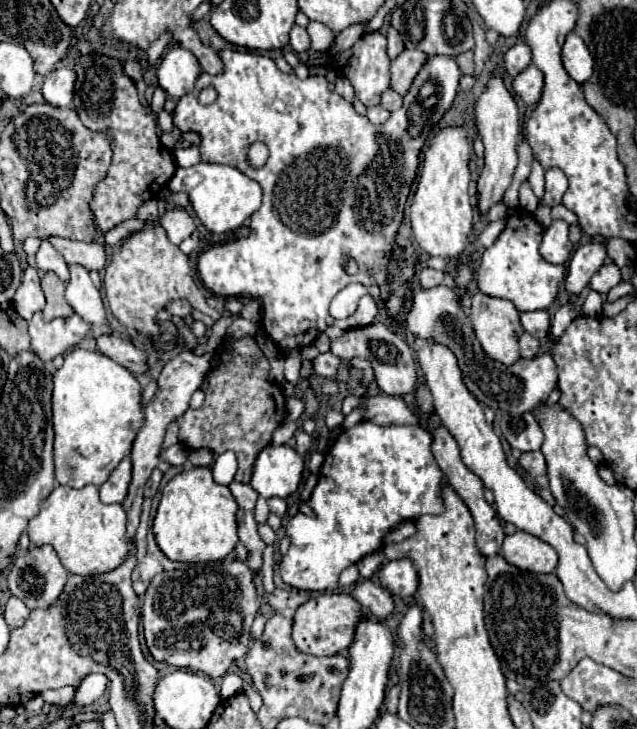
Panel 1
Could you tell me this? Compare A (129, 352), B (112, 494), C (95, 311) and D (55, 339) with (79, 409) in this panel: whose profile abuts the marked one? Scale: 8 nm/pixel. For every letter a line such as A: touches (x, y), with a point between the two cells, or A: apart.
A: touches (115, 361)
B: touches (113, 469)
C: apart
D: touches (71, 348)

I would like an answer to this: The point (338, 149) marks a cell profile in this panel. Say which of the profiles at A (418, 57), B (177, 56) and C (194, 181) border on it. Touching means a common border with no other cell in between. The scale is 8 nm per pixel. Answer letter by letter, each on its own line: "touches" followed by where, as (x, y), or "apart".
A: touches (417, 72)
B: touches (193, 86)
C: touches (245, 175)

